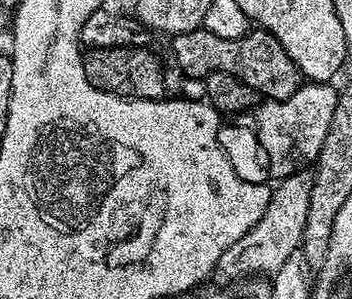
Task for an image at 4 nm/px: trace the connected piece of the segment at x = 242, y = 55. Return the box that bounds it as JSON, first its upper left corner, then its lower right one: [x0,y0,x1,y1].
[177,29,301,99]

